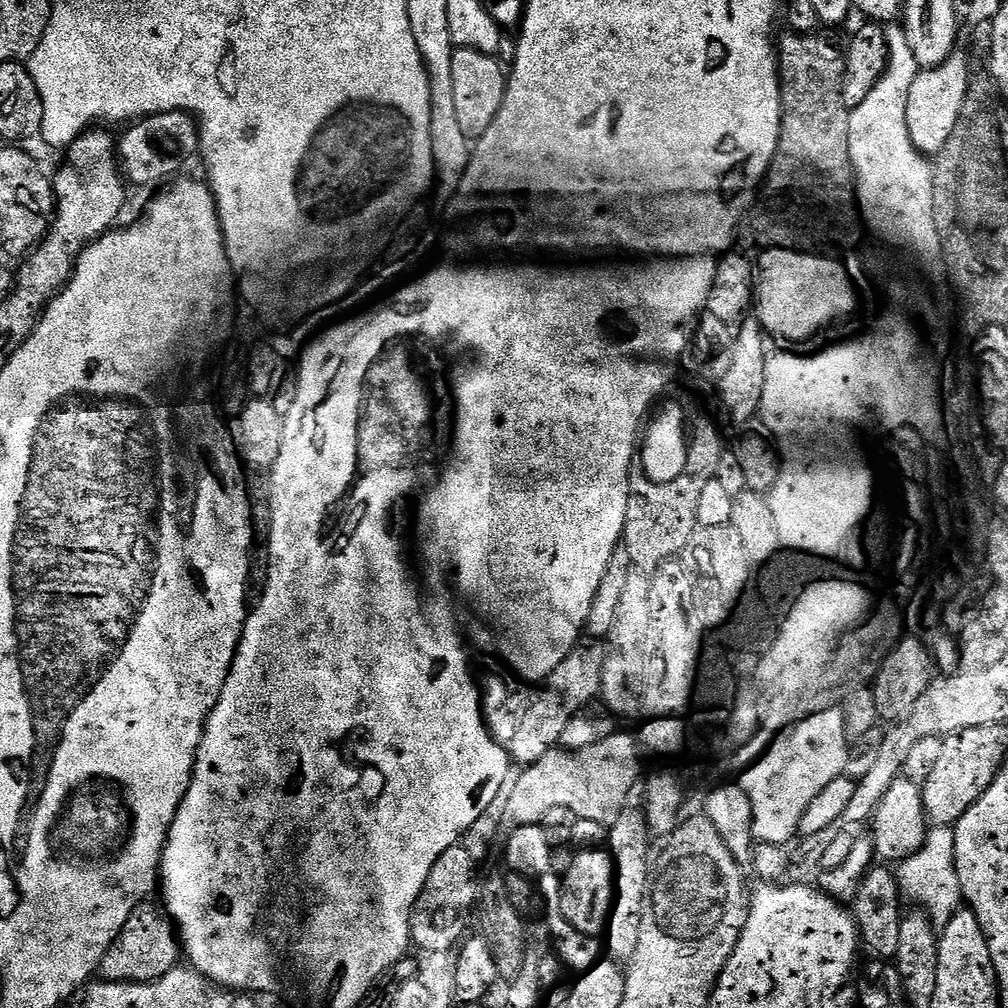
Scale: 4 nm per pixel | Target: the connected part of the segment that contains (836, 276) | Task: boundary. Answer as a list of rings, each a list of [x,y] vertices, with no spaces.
[[[770,248],[759,253],[754,264],[754,312],[761,328],[769,337],[785,340],[785,345],[796,346],[803,340],[819,334],[823,328],[844,320],[856,308],[858,289],[847,267],[839,264],[839,259],[827,256],[807,256],[805,252],[791,252],[781,248]]]

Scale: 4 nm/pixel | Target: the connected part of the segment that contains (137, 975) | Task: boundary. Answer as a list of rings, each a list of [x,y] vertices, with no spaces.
[[[145,902],[126,918],[126,926],[112,940],[98,967],[99,975],[109,984],[152,984],[178,964],[178,938],[174,924],[152,902]]]

